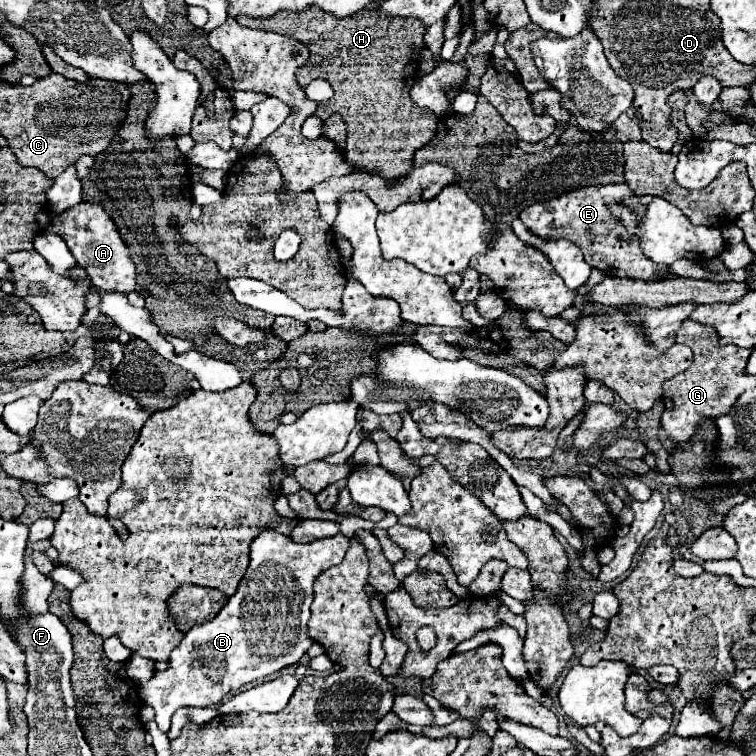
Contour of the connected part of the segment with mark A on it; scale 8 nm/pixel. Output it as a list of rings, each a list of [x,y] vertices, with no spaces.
[[[82,201],[74,209],[64,211],[58,217],[52,217],[50,231],[58,233],[78,265],[86,267],[94,287],[102,291],[118,291],[118,293],[132,293],[136,287],[136,265],[130,259],[128,245],[124,243],[114,219],[106,213],[106,209],[100,203],[88,203]]]

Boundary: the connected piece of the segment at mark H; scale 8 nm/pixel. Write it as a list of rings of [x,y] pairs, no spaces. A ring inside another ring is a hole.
[[[310,7],[300,13],[280,11],[270,19],[238,17],[240,25],[264,29],[272,33],[292,35],[310,49],[308,63],[298,71],[298,83],[308,85],[308,79],[328,79],[334,97],[324,101],[316,115],[326,119],[326,111],[340,113],[348,125],[344,157],[354,171],[378,173],[382,179],[394,183],[414,167],[414,153],[424,147],[436,131],[438,119],[418,109],[410,99],[410,89],[418,73],[420,51],[424,47],[424,25],[412,17],[386,17],[366,9],[364,13],[338,19],[330,13]]]

